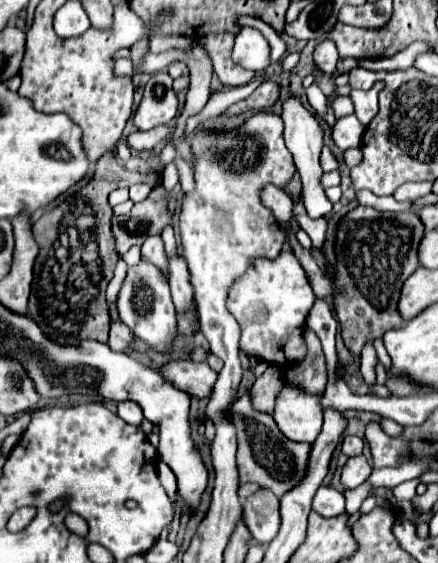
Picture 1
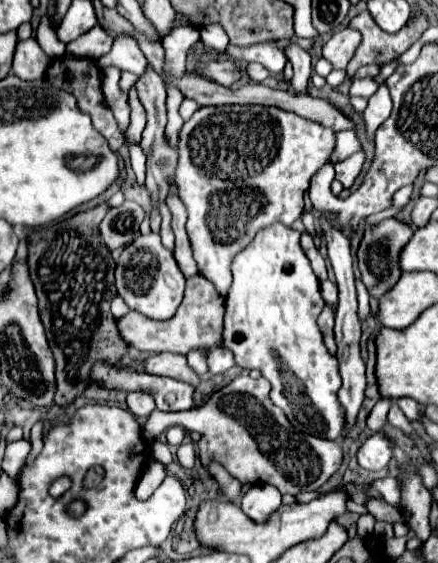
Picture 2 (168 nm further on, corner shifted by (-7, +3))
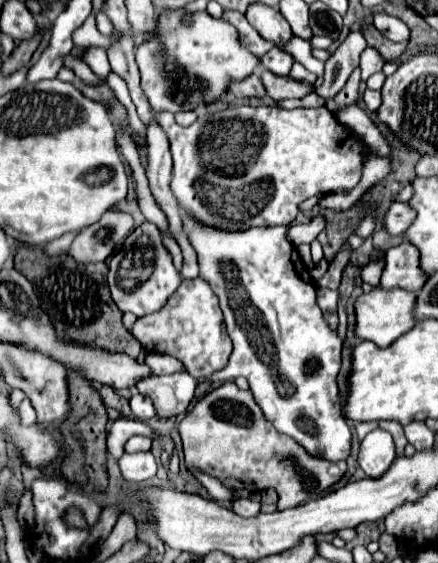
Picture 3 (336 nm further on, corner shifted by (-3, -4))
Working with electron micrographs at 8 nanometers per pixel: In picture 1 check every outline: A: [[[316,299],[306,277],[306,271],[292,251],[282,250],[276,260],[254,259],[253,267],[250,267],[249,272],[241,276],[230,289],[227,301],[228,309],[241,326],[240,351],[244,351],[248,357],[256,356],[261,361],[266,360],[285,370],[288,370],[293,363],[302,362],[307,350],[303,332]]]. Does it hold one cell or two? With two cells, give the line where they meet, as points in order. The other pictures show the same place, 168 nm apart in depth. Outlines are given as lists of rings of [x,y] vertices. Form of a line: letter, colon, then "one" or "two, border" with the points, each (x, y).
A: one

